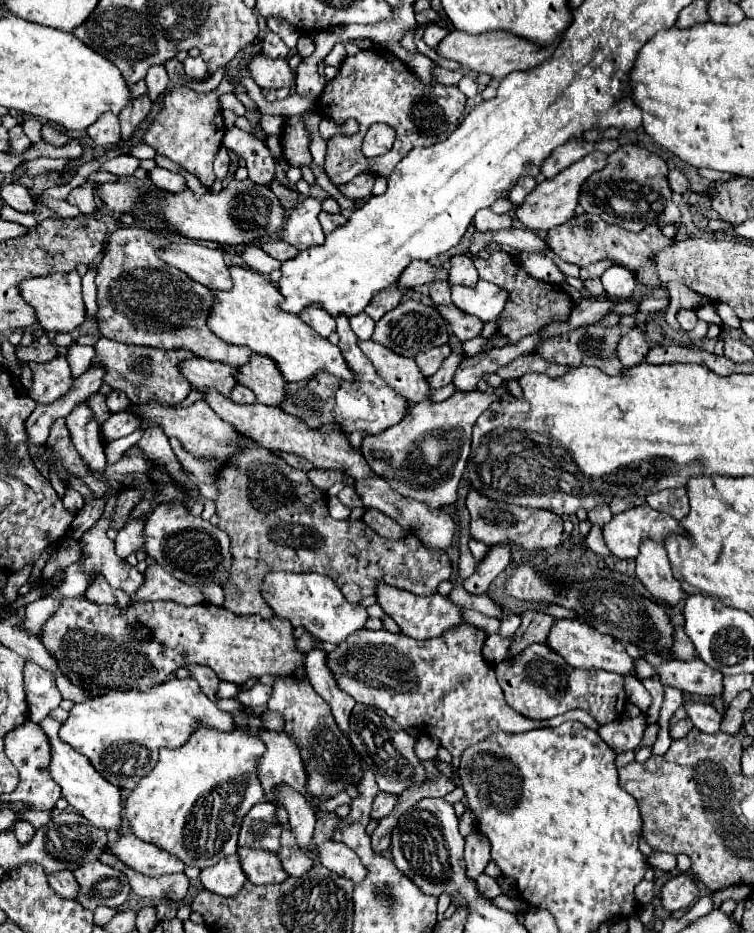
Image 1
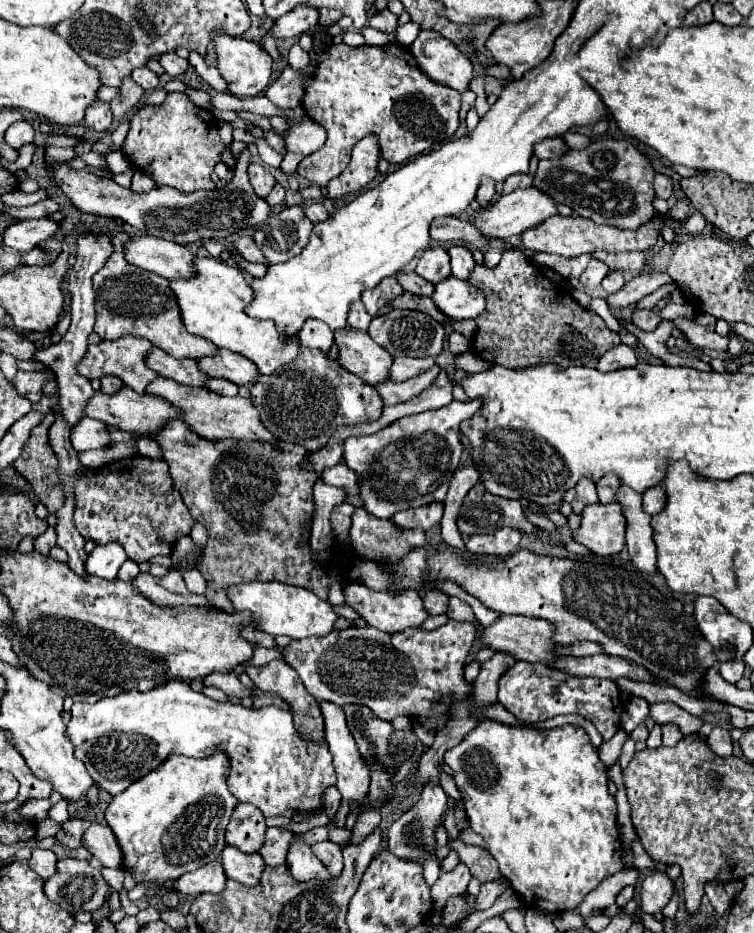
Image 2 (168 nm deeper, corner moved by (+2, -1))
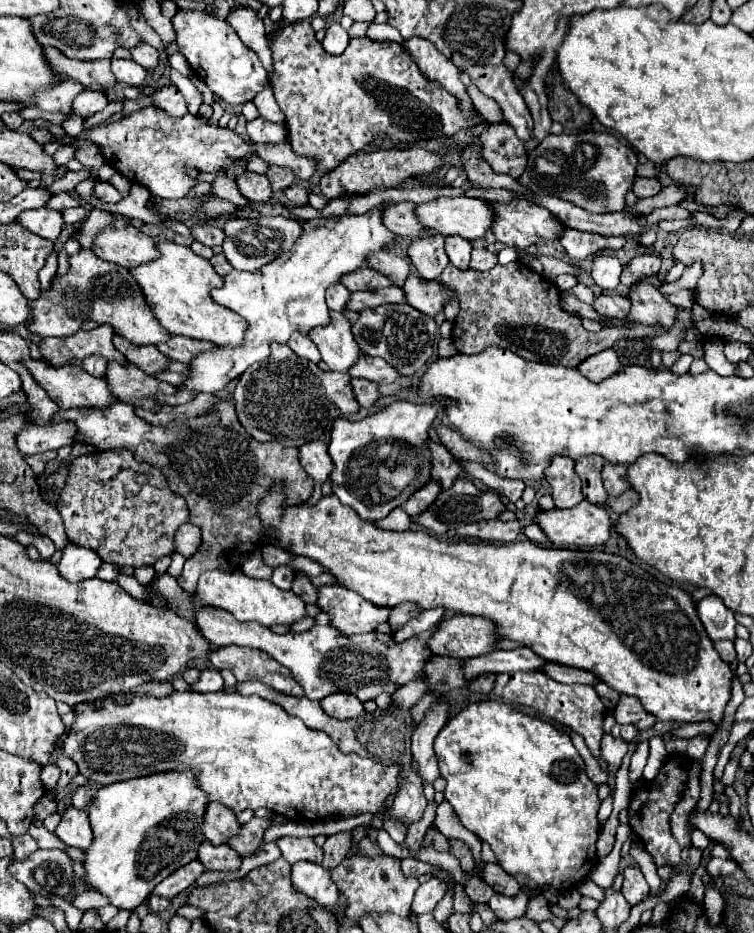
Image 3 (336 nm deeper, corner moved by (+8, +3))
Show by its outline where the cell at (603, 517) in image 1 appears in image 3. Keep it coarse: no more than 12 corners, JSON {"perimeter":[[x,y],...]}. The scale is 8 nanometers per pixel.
{"perimeter":[[553,456],[545,480],[557,508],[585,500],[571,458]]}

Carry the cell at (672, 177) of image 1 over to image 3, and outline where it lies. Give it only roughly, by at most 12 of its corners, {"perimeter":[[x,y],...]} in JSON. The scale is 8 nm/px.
{"perimeter":[[637,178],[631,190],[637,198],[655,196],[661,184],[655,178]]}

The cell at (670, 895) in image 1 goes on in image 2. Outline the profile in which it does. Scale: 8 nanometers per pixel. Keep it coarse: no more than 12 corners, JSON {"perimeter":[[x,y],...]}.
{"perimeter":[[665,872],[641,884],[641,908],[657,914],[673,898],[675,884]]}

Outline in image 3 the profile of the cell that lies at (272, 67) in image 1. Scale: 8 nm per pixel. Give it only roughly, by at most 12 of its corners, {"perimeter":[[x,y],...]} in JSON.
{"perimeter":[[179,8],[179,52],[217,98],[245,104],[267,70],[225,20]]}

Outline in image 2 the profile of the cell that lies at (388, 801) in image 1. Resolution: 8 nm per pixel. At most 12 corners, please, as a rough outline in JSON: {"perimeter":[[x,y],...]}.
{"perimeter":[[365,810],[353,826],[351,844],[361,842],[381,822],[381,810]]}

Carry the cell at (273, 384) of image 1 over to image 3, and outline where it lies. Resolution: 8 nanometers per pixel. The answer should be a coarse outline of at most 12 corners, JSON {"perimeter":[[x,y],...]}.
{"perimeter":[[171,336],[157,350],[171,360],[189,364],[195,354],[215,344]]}

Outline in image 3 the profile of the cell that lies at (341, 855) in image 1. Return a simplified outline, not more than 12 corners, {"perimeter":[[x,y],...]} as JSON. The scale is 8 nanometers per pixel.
{"perimeter":[[313,838],[277,840],[281,856],[289,862],[315,862],[323,850]]}

